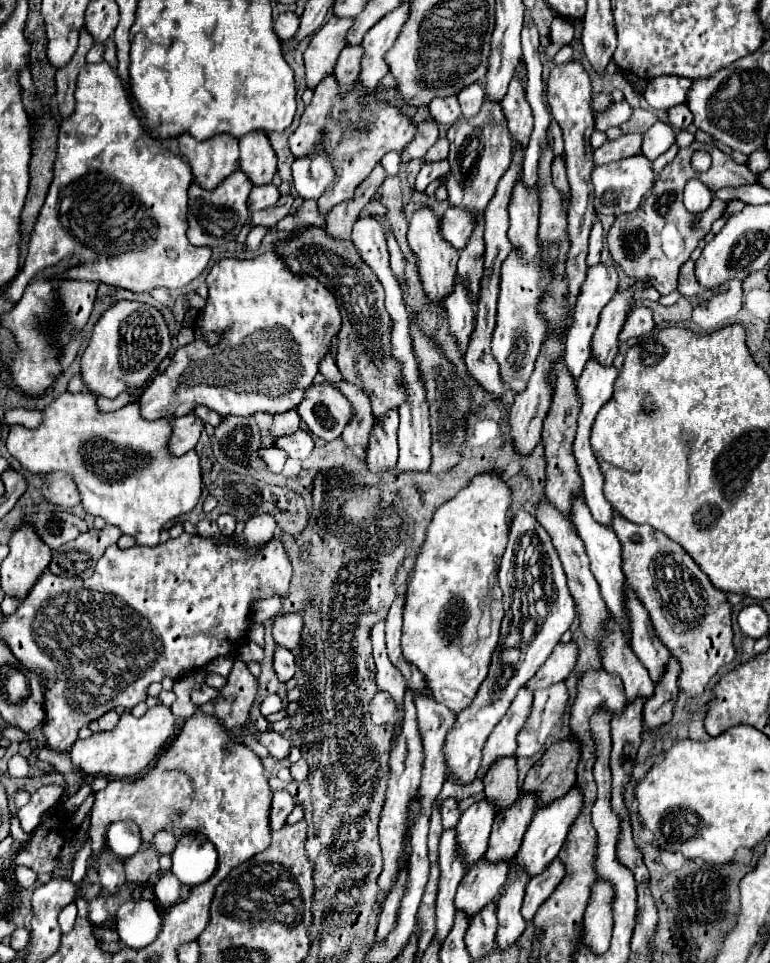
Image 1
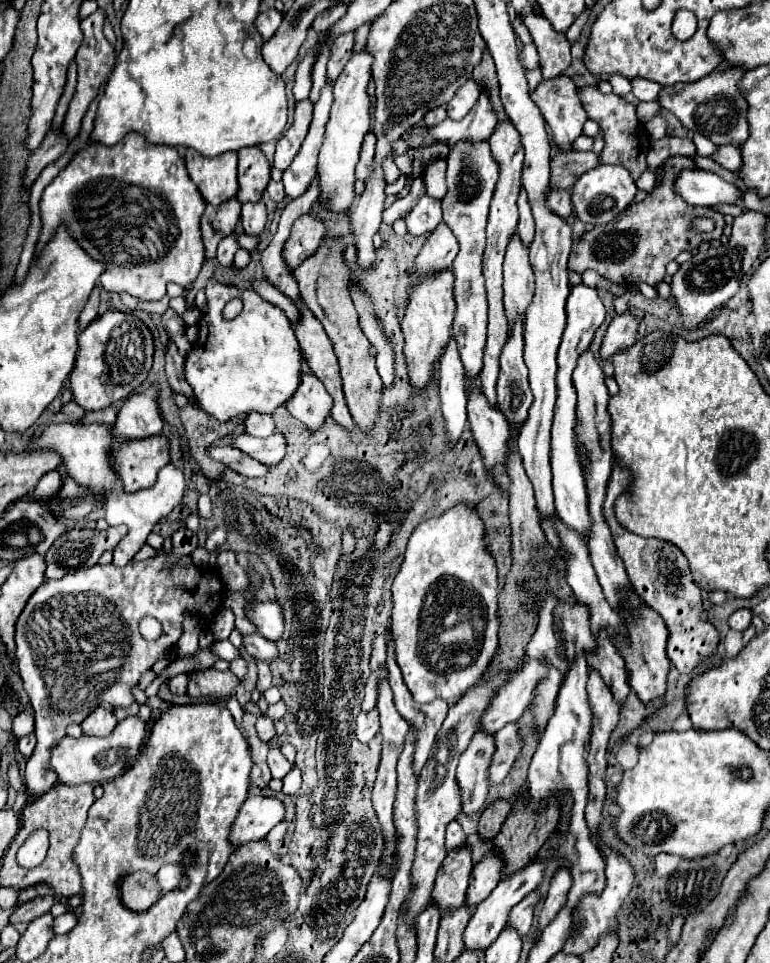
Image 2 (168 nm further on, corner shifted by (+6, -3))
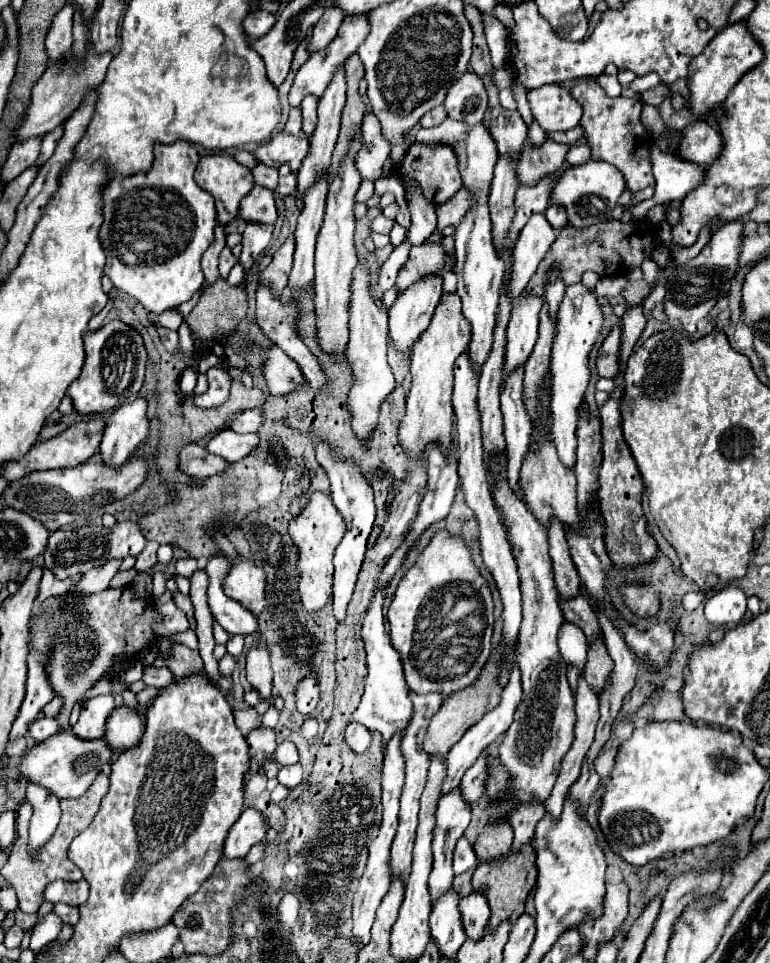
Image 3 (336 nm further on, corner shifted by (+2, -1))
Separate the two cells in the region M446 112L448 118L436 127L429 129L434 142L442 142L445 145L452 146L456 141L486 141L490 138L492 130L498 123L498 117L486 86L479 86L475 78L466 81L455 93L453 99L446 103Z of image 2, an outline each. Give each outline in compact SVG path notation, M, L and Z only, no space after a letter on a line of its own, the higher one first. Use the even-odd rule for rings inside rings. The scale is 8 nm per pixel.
M471 78L466 81L455 93L453 99L446 103L447 116L454 121L462 121L479 100L480 86Z
M480 86L479 100L462 121L447 118L429 129L434 142L452 146L456 141L486 141L498 123L498 117L486 86Z

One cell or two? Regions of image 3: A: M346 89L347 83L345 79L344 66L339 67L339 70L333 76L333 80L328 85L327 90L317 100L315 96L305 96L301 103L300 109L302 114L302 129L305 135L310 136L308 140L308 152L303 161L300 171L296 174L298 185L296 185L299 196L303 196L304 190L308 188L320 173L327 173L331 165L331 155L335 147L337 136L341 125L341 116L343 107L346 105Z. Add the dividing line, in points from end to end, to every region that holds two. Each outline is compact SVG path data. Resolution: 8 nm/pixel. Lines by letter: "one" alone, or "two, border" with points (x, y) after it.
A: two, border (318, 100), (316, 108), (317, 122), (311, 136)

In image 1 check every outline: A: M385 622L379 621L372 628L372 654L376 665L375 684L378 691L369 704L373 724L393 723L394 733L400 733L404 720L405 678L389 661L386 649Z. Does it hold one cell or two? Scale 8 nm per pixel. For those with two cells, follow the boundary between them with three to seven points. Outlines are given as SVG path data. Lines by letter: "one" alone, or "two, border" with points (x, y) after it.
A: two, border (378, 691), (386, 692), (392, 699), (395, 706), (393, 722)

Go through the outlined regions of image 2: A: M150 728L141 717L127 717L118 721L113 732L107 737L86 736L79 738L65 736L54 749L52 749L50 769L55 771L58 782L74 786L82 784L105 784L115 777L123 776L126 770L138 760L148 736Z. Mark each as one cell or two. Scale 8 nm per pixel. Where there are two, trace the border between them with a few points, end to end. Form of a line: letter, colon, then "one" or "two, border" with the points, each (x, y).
A: one

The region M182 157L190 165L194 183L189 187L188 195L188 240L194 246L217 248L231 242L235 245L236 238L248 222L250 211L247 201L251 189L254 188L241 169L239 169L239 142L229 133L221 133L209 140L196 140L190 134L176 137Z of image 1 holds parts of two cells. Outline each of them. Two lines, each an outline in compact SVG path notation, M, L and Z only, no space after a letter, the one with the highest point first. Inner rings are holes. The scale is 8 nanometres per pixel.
M229 133L209 140L196 140L190 134L176 137L182 157L190 165L194 183L203 189L215 189L239 169L239 142Z
M241 169L236 170L223 180L215 189L203 189L199 184L193 183L189 187L188 195L188 240L194 246L207 246L218 251L217 248L231 242L235 245L236 238L248 222L250 222L250 211L247 201L251 189L254 188Z

